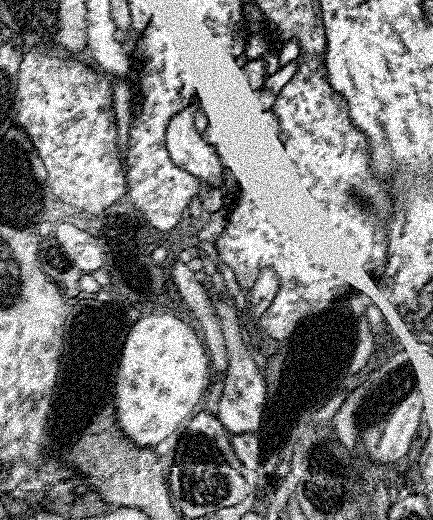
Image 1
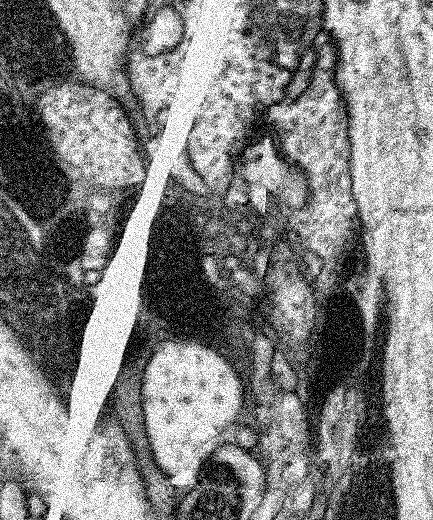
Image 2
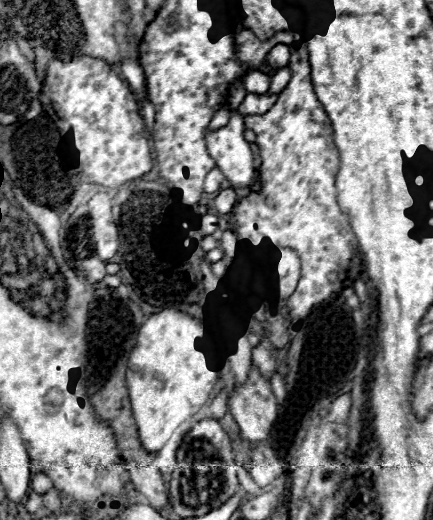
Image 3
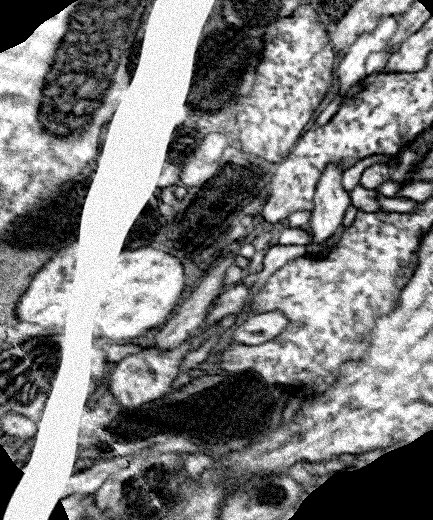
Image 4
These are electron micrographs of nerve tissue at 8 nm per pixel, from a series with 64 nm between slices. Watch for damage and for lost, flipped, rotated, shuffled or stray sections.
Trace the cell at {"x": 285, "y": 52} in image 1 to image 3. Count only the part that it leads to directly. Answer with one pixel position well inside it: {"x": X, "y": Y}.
{"x": 278, "y": 58}

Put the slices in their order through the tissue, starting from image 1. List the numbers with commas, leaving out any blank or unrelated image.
1, 4, 3, 2

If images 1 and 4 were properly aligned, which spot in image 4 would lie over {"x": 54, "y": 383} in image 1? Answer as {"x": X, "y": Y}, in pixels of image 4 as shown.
{"x": 27, "y": 204}

